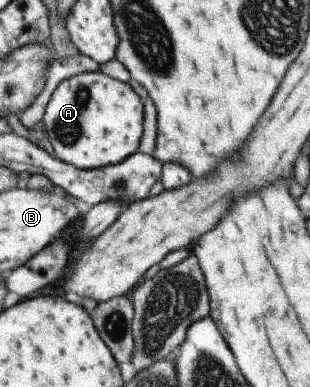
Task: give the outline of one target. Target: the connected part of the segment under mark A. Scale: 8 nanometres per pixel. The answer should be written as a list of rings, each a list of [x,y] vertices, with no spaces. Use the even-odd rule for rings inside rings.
[[[99,71],[61,80],[41,120],[55,159],[80,170],[122,162],[138,151],[142,136],[142,102],[119,80]]]

